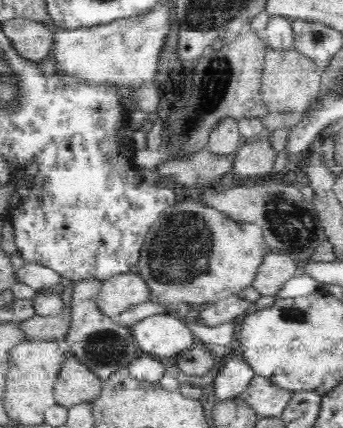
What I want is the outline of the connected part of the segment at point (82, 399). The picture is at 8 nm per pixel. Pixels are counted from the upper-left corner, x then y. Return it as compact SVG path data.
M66 353L66 361L60 368L54 387L56 403L67 408L74 404L90 404L100 395L102 382L72 353Z

